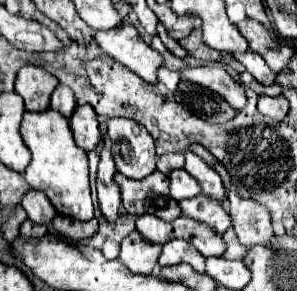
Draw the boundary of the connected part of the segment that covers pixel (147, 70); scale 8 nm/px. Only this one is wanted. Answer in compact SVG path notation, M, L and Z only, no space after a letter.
M127 23L119 31L97 31L95 41L113 59L131 67L141 79L157 83L157 69L163 65L163 57L139 37L133 25Z

